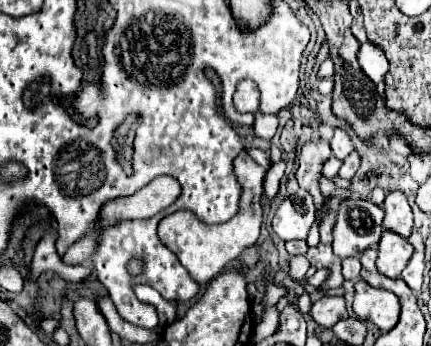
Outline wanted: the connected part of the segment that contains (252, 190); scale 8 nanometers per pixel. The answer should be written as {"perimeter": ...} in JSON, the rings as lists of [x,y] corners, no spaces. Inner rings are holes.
{"perimeter":[[[244,150],[234,158],[234,176],[238,184],[242,186],[240,194],[240,204],[238,212],[234,218],[226,224],[220,224],[218,228],[204,228],[204,224],[195,216],[193,212],[178,210],[166,218],[160,220],[158,224],[158,236],[160,240],[178,256],[182,266],[190,272],[190,276],[200,284],[208,284],[226,264],[236,260],[248,246],[256,244],[258,234],[260,234],[260,224],[262,224],[262,206],[260,206],[260,196],[262,196],[262,180],[264,180],[264,168],[256,164]]]}

